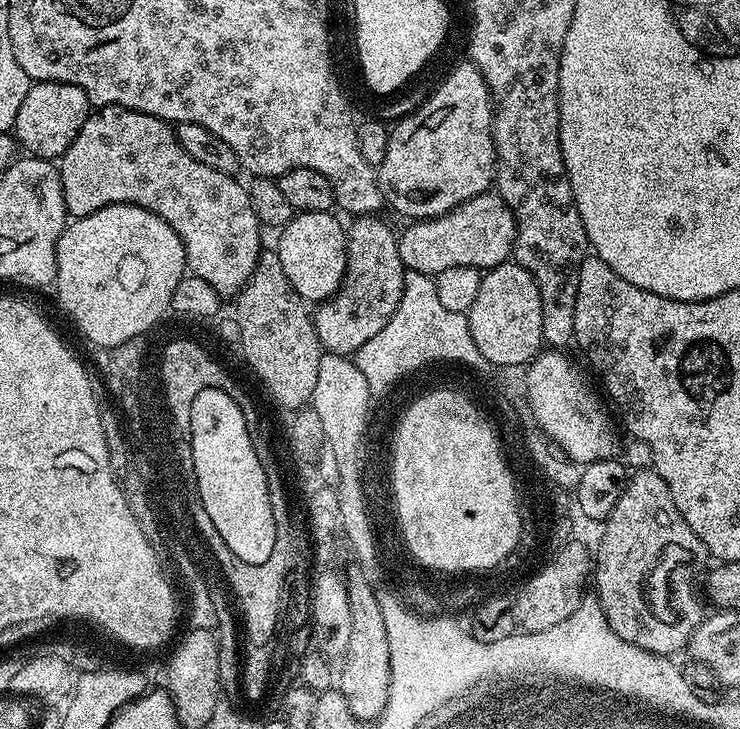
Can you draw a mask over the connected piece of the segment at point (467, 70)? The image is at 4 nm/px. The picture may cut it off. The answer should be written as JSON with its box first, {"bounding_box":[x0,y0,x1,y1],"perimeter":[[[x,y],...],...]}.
{"bounding_box":[376,62,496,221],"perimeter":[[[465,62],[460,64],[448,78],[441,84],[440,88],[417,112],[409,114],[405,120],[400,120],[388,133],[388,145],[386,146],[386,158],[382,158],[382,162],[376,168],[376,184],[380,188],[380,193],[384,196],[385,205],[390,209],[393,208],[396,212],[401,212],[404,216],[412,216],[413,221],[429,220],[432,216],[441,216],[450,210],[454,210],[467,200],[470,200],[489,191],[493,187],[496,178],[496,147],[494,146],[494,138],[492,137],[492,118],[494,109],[492,107],[492,92],[488,89],[488,83],[482,78],[482,74],[476,69],[475,64]]]}

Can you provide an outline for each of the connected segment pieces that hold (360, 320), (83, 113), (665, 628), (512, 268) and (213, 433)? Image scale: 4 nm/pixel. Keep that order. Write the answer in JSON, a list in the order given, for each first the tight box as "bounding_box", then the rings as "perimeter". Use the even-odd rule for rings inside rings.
[{"bounding_box":[314,215,406,357],"perimeter":[[[379,215],[357,216],[347,225],[348,234],[348,261],[344,271],[344,280],[340,284],[340,289],[334,293],[329,300],[323,301],[320,308],[314,312],[314,325],[316,327],[317,337],[320,339],[320,345],[325,353],[351,357],[386,322],[390,322],[390,314],[398,310],[398,302],[402,302],[402,290],[404,289],[404,273],[406,271],[402,258],[398,254],[398,236],[384,220],[379,220]]]},{"bounding_box":[14,80,89,161],"perimeter":[[[52,80],[33,83],[18,110],[14,139],[27,155],[40,160],[59,161],[70,142],[78,138],[78,130],[82,130],[89,111],[88,96],[78,86],[55,84]]]},{"bounding_box":[595,470,710,651],"perimeter":[[[654,470],[633,471],[622,490],[622,498],[618,498],[618,506],[614,506],[608,519],[603,521],[596,546],[595,595],[604,601],[613,628],[628,640],[656,651],[667,651],[683,644],[696,620],[702,622],[706,617],[701,577],[705,575],[708,563],[710,557],[706,546],[698,534],[686,526],[686,518],[682,518],[678,506],[674,506],[674,498],[670,498],[668,484],[662,482]]]},{"bounding_box":[466,262,544,369],"perimeter":[[[505,262],[485,271],[474,306],[470,306],[466,315],[479,353],[498,367],[516,369],[540,355],[544,344],[542,294],[538,294],[538,282],[530,270],[520,264]]]},{"bounding_box":[190,392,275,562],"perimeter":[[[203,392],[200,400],[194,401],[190,421],[194,474],[197,476],[202,504],[223,541],[232,544],[244,562],[267,560],[275,535],[272,532],[272,520],[264,520],[264,480],[256,480],[256,456],[248,456],[248,440],[243,440],[240,435],[243,425],[242,410],[234,404],[233,399],[224,400],[220,392]]]}]

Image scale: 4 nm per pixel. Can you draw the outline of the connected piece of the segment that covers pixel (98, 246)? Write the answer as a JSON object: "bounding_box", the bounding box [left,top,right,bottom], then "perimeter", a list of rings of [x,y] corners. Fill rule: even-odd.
{"bounding_box":[54,204,186,350],"perimeter":[[[111,204],[102,210],[94,210],[94,214],[77,216],[65,224],[62,234],[58,238],[54,289],[56,288],[56,296],[60,299],[60,308],[76,323],[77,330],[90,343],[97,344],[98,347],[105,348],[105,350],[121,346],[122,343],[134,338],[142,330],[156,328],[159,325],[159,320],[164,315],[169,315],[174,298],[174,289],[178,287],[178,282],[182,282],[184,275],[186,275],[186,254],[182,246],[182,238],[178,238],[178,234],[174,234],[174,230],[170,230],[170,226],[166,226],[166,222],[162,222],[162,218],[158,218],[158,214],[150,214],[150,210],[142,210],[133,204]]]}

